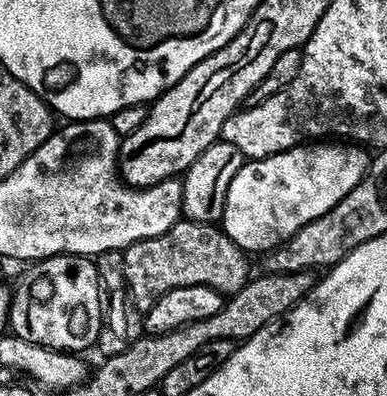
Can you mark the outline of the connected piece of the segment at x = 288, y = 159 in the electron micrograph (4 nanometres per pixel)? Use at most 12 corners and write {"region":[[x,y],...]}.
{"region":[[339,140],[244,161],[221,229],[273,250],[363,179]]}

